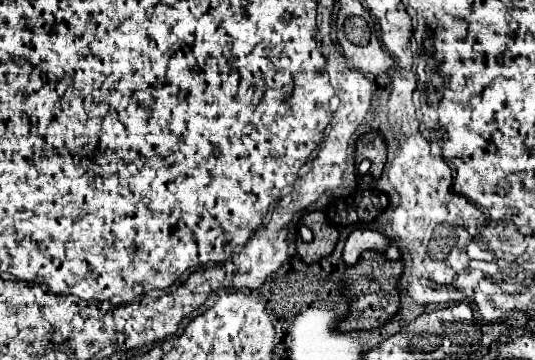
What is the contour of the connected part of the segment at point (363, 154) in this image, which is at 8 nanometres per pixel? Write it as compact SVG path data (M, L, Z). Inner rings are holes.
M371 131L371 133L361 135L355 145L357 145L355 147L355 161L359 163L363 159L369 159L371 161L371 175L379 179L383 173L385 161L387 161L387 147L383 143L383 137L377 131Z

